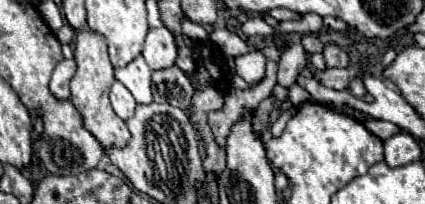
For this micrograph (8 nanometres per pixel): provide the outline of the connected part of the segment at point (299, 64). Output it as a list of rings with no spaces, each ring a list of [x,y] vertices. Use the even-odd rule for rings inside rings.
[[[291,33],[285,35],[285,42],[289,46],[289,49],[281,55],[279,59],[279,71],[277,71],[277,83],[285,89],[289,89],[295,81],[297,81],[297,75],[303,71],[305,67],[305,59],[307,59],[307,53],[301,45],[302,34]]]

